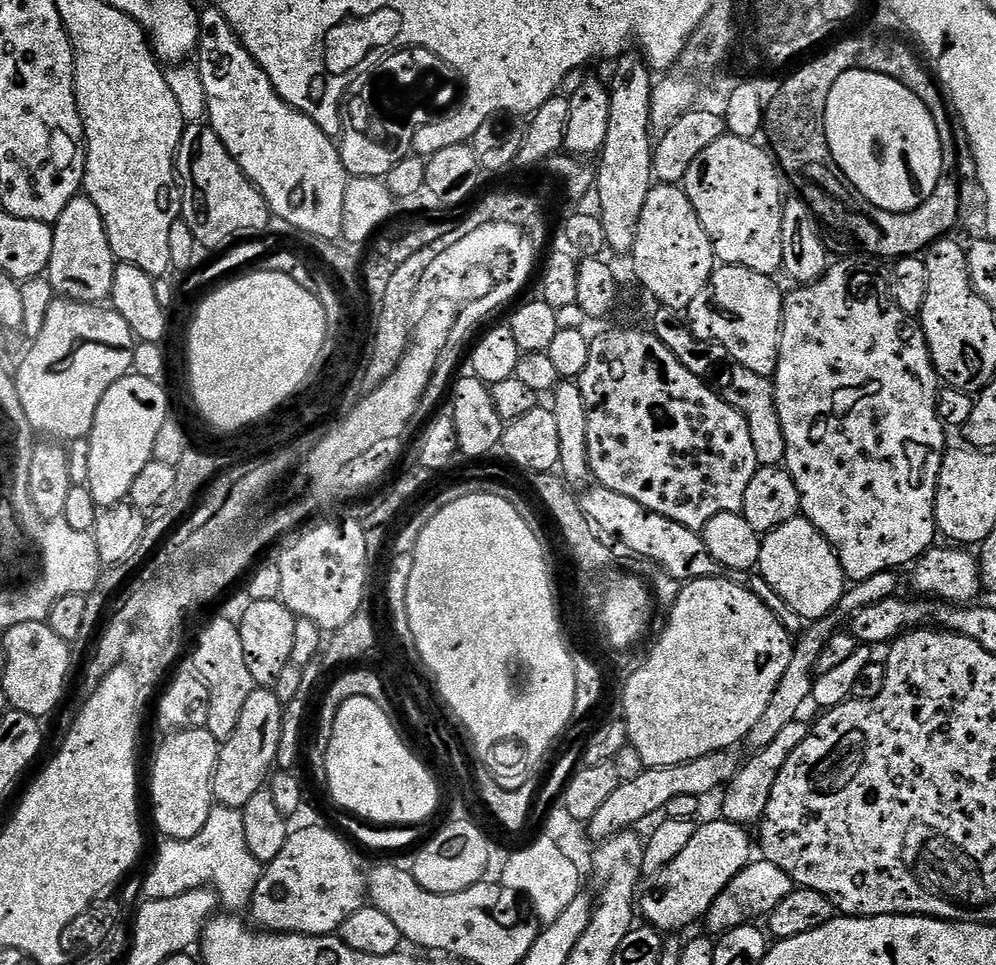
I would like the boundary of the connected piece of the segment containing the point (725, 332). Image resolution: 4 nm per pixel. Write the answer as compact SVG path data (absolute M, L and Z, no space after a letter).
M725 264L717 267L708 280L707 286L701 290L698 298L694 298L694 302L690 302L690 306L686 309L688 328L694 334L694 338L722 346L728 351L729 357L746 370L754 370L754 374L762 374L769 378L775 377L780 353L785 297L785 293L780 292L776 282L771 276L758 274L754 270L746 270L742 266Z

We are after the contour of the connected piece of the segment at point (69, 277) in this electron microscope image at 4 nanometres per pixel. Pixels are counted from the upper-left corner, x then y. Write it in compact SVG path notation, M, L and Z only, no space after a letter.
M81 194L74 197L66 210L62 210L52 233L54 250L50 254L46 275L53 293L78 303L100 304L107 301L112 294L114 270L118 261L110 250L106 226L102 214L98 214L98 206L94 206L89 196Z

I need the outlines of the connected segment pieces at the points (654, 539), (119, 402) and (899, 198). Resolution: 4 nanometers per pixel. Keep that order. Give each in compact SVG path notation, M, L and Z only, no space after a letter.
M599 486L585 487L579 493L578 499L586 518L609 541L617 540L626 551L633 552L644 560L653 560L654 563L661 564L664 567L661 569L674 579L687 582L707 580L721 575L720 564L714 562L710 550L706 550L706 542L697 529L682 526L670 518L662 518L662 514L654 514L638 506L634 498L625 498L622 494L614 494L614 490L606 490Z
M135 374L123 376L98 402L92 430L87 437L90 442L90 478L87 488L92 491L101 509L113 508L131 497L134 480L154 458L154 442L158 442L158 430L162 422L170 418L168 396L159 379L140 377Z
M863 66L842 74L830 87L826 98L826 142L830 142L830 154L834 154L834 162L838 162L848 181L882 210L913 212L934 194L946 167L944 144L936 124L937 117L930 114L918 94L894 77L870 72Z

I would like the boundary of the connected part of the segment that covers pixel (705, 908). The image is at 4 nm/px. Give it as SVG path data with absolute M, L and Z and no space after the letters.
M723 818L709 824L701 823L686 850L682 850L670 866L655 873L652 889L645 896L643 893L638 908L648 919L645 921L664 934L676 934L679 928L688 928L695 920L703 921L718 894L722 894L722 890L726 890L732 879L753 859L754 840L748 837L748 832L745 825Z

